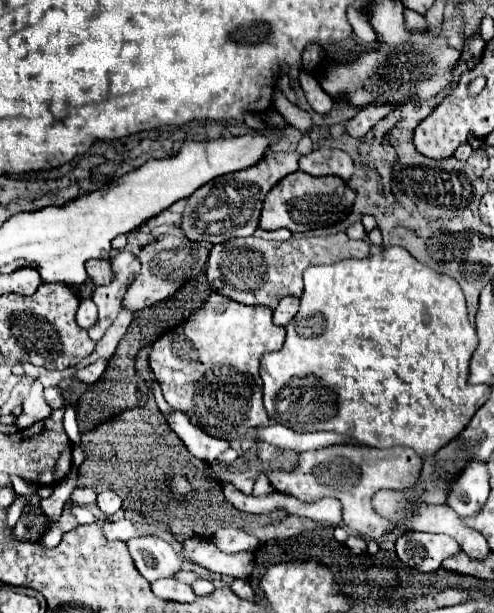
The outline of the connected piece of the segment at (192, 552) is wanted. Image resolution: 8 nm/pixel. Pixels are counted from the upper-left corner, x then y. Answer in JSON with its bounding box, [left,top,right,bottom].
[182,538,254,580]

